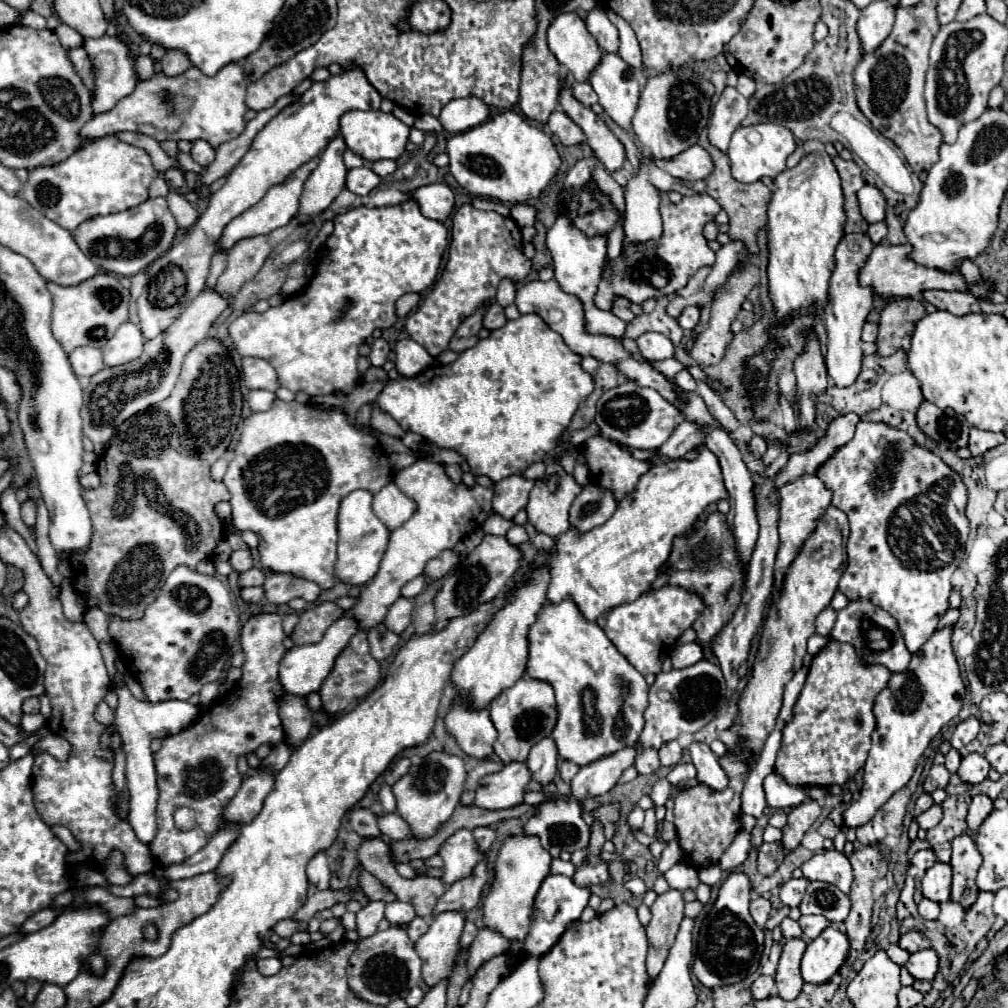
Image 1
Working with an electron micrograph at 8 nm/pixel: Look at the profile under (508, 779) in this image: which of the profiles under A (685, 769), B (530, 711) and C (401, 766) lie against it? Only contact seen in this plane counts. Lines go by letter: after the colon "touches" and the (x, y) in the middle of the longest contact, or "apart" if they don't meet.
A: apart
B: touches (515, 760)
C: apart

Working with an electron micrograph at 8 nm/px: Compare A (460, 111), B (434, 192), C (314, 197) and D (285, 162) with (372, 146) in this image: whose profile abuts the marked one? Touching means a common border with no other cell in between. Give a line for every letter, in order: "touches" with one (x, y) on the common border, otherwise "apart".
A: apart
B: apart
C: touches (344, 140)
D: touches (351, 110)

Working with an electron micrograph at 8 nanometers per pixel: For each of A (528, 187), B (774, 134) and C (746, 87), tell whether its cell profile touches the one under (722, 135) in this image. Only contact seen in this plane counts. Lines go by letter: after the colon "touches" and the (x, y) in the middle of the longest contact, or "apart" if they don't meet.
A: apart
B: touches (730, 138)
C: touches (740, 93)

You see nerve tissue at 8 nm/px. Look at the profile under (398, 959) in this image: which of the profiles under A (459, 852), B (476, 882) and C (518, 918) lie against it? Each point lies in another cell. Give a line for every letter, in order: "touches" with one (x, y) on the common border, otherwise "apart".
A: apart
B: apart
C: apart

